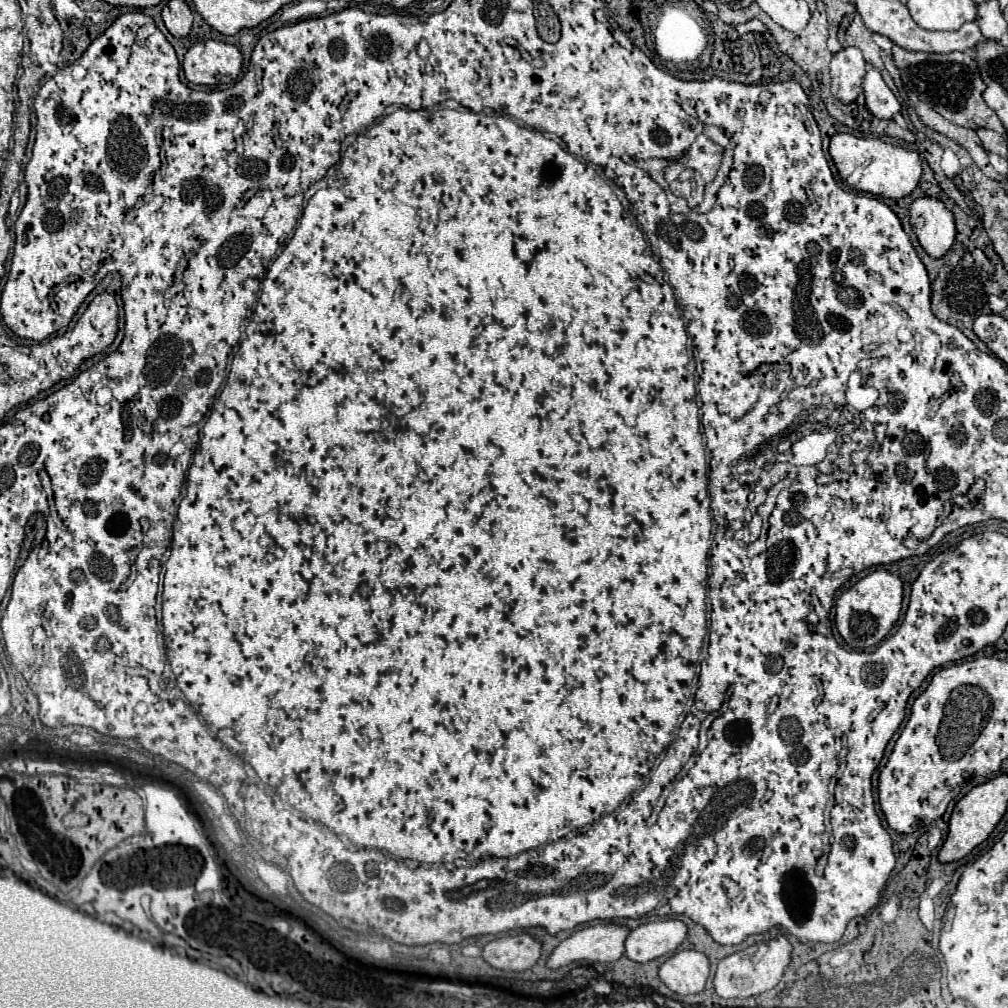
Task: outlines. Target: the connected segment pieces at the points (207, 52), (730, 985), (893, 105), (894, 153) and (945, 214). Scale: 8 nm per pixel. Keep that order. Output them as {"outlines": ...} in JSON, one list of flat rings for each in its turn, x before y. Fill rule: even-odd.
{"outlines":[[[206,40,184,54,184,76,192,84,214,86,236,80,242,72,242,54,236,46]],[[780,936,776,940,754,944,746,950,740,950,720,960,714,976,716,994,722,998,750,998,774,988,790,964,790,950,792,950,790,942,784,936]],[[870,68,866,72,864,96,866,96,866,108,876,118,890,120,890,118,894,118,902,110,900,102,896,100,892,90,886,86,886,82,882,80,882,76,880,76,880,72,876,68]],[[834,134,830,140,830,156,842,180,856,190,882,198,904,198,920,182,922,162,914,150,882,142,878,138,856,138,852,134]],[[916,198,910,206,910,224,920,246,932,258,942,258,954,244,954,216,936,198]]]}

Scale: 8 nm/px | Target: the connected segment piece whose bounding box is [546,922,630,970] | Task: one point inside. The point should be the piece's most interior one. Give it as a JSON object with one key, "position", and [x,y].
{"position":[602,942]}

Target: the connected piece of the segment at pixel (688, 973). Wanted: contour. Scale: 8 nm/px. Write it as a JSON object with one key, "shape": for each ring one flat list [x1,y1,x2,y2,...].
{"shape":[[682,950,670,956,658,970,660,980,676,994,698,994,710,974,710,962,702,952]]}

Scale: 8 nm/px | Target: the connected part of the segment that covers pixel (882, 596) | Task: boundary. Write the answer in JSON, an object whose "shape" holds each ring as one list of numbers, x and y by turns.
{"shape":[[874,570,852,588,848,588,836,602,836,628,846,644,868,650,866,646,878,646,892,630,902,610,902,582,898,576,886,570]]}

